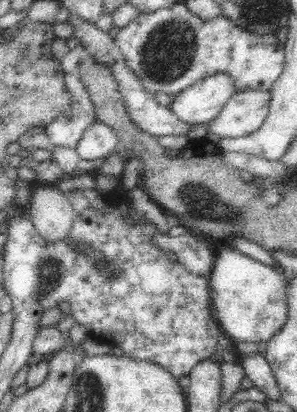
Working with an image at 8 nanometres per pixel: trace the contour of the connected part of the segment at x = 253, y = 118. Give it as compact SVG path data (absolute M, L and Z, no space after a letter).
M259 89L256 91L237 91L229 97L219 114L207 123L208 131L217 134L221 139L249 136L263 124L269 110L269 103L270 91Z

